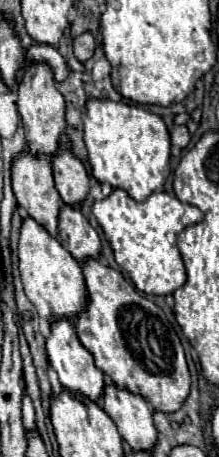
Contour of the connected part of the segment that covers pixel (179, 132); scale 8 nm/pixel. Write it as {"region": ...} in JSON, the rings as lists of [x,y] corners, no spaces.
{"region":[[[185,125],[175,127],[175,129],[173,129],[173,133],[171,133],[171,145],[173,145],[173,147],[177,147],[177,149],[187,147],[187,145],[189,145],[189,139],[191,139],[191,135],[189,135],[189,131],[187,131],[187,127],[185,127]]]}

